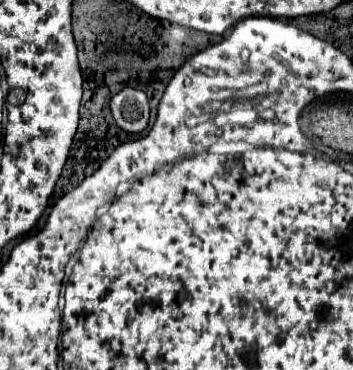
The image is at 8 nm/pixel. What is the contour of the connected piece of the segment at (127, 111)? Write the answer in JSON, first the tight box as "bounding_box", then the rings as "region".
{"bounding_box":[110,88,150,132],"region":[[[124,88],[110,100],[110,112],[116,124],[126,132],[142,132],[148,126],[150,106],[144,92],[136,88]]]}

